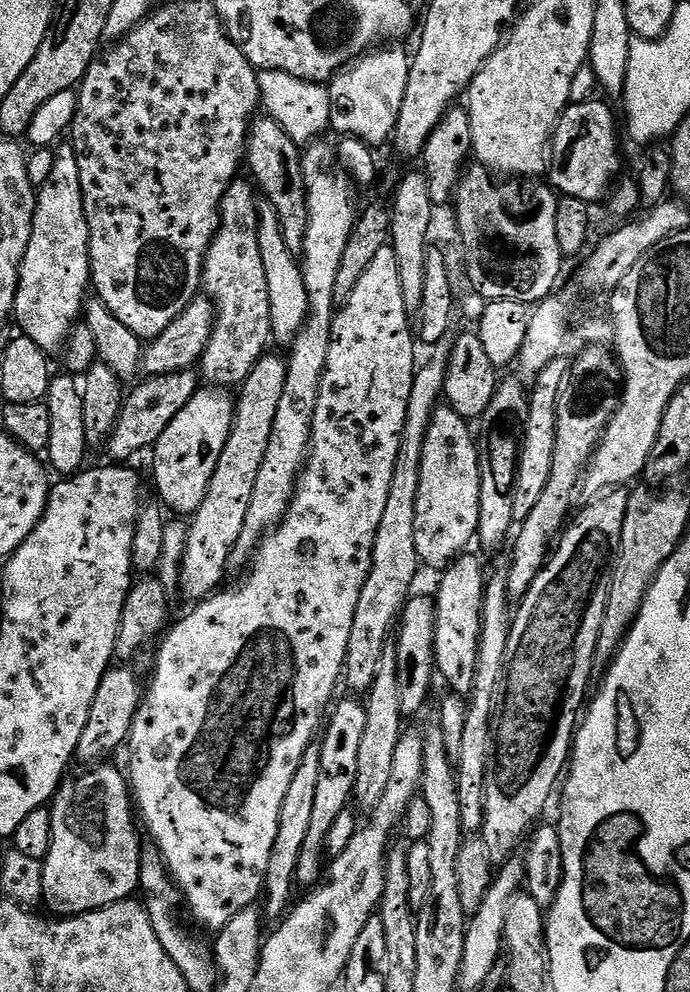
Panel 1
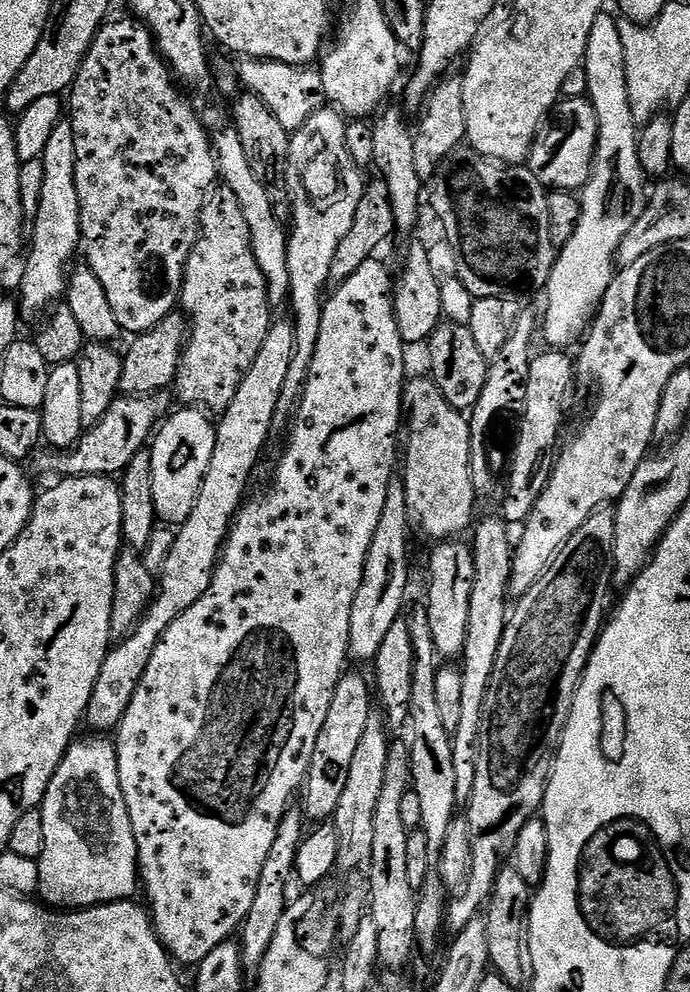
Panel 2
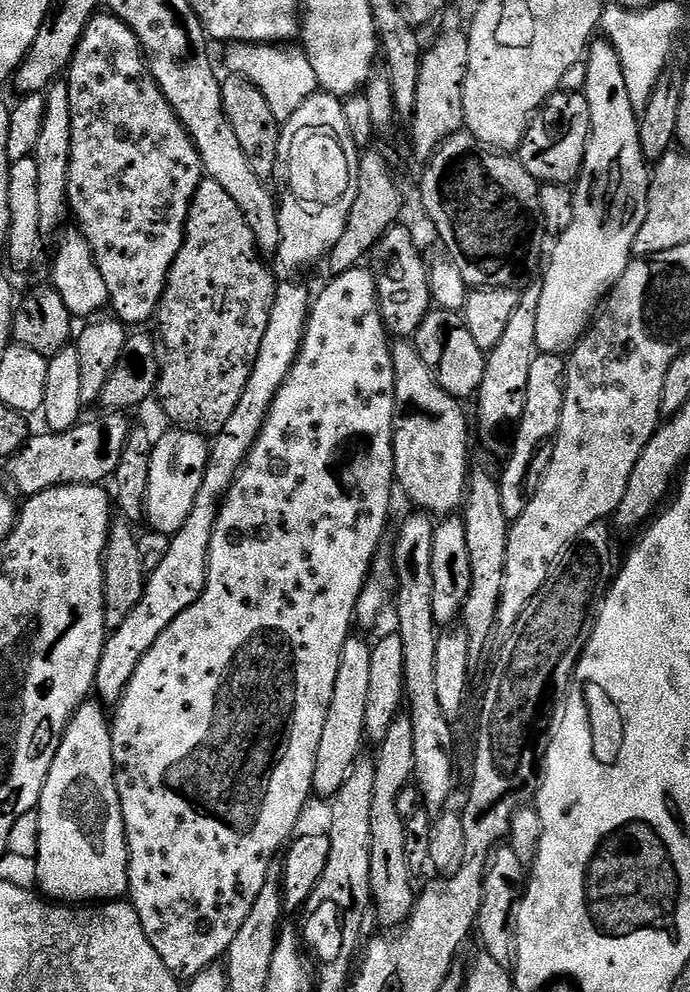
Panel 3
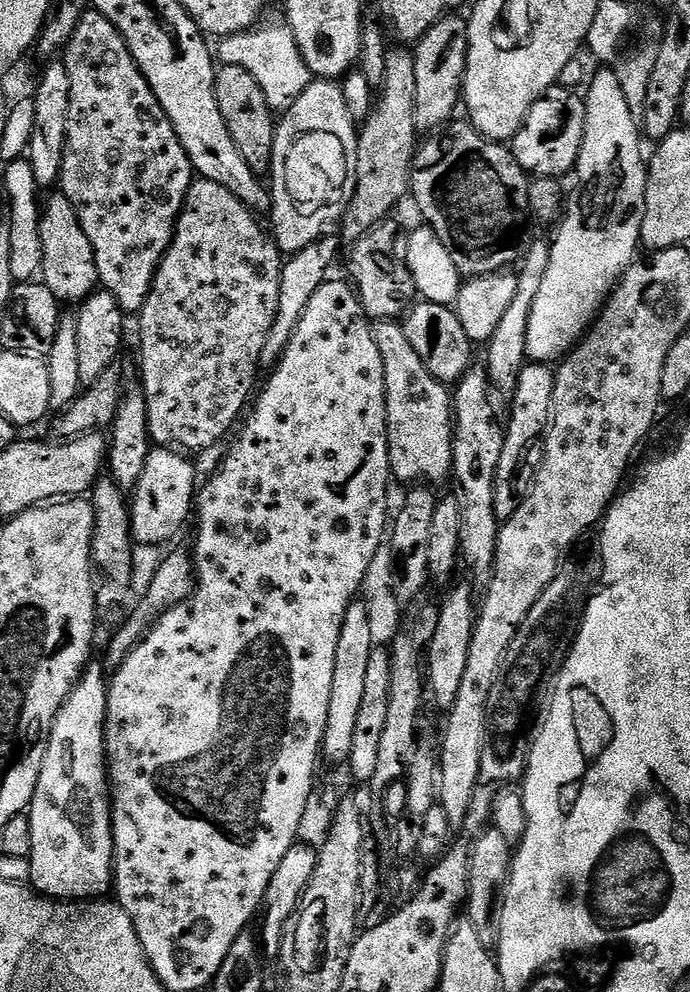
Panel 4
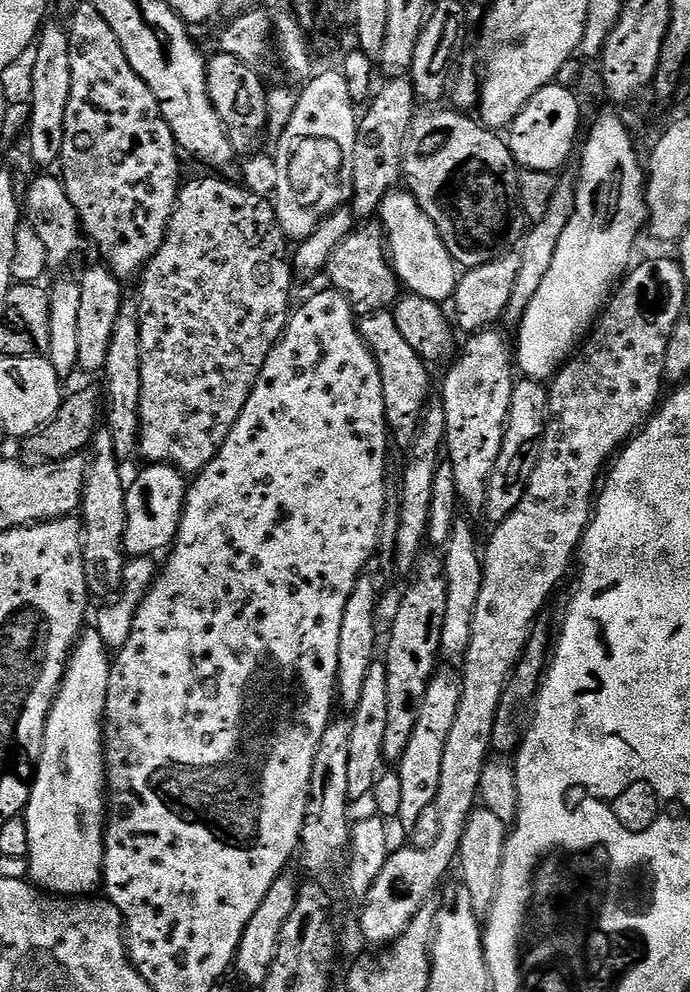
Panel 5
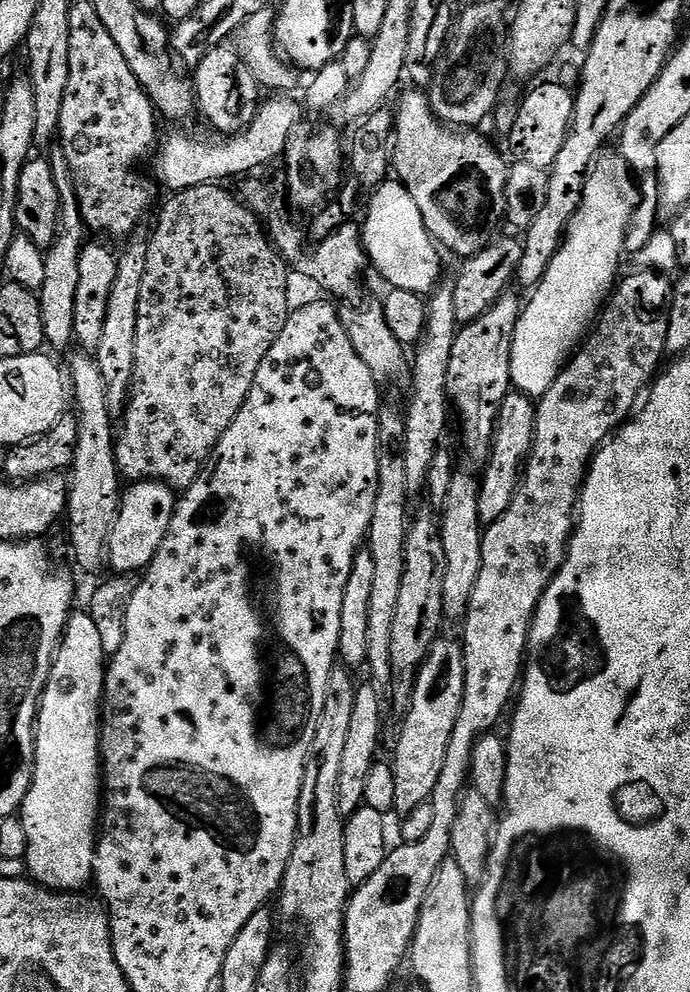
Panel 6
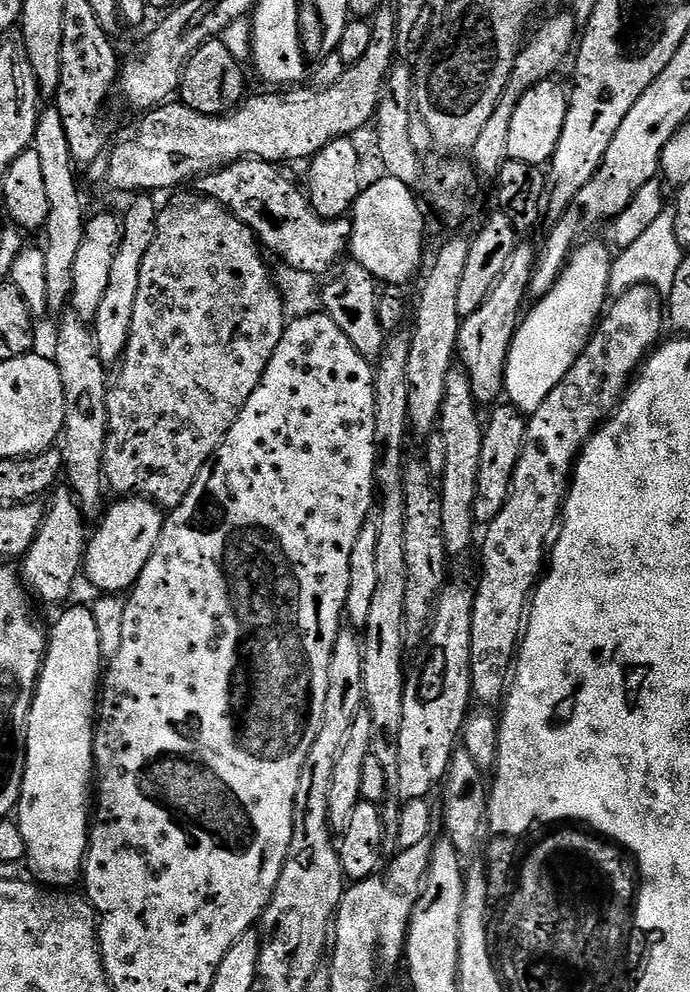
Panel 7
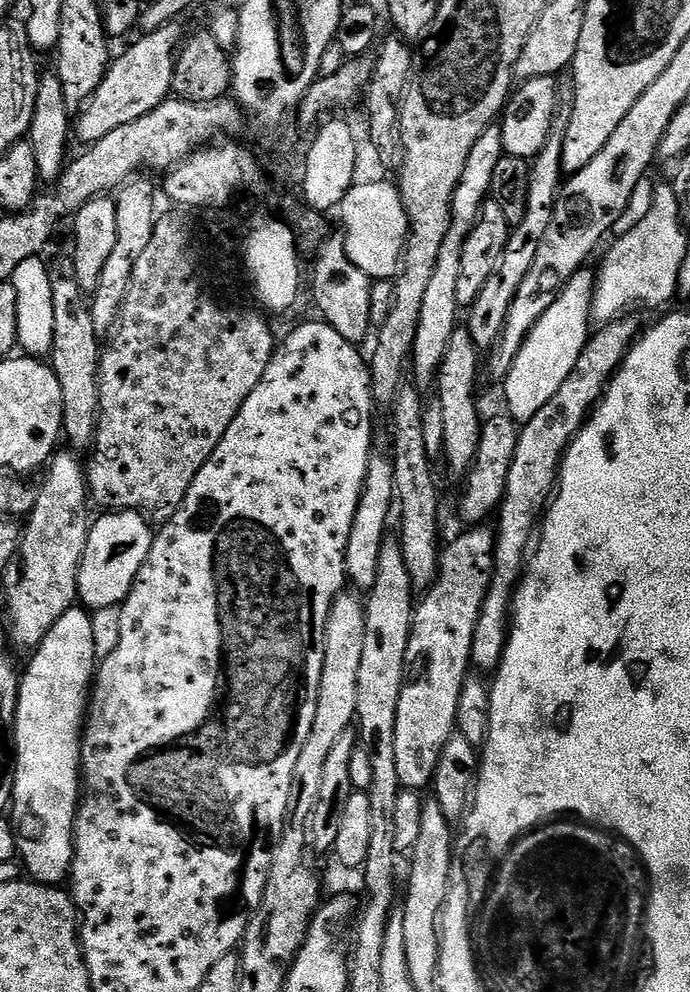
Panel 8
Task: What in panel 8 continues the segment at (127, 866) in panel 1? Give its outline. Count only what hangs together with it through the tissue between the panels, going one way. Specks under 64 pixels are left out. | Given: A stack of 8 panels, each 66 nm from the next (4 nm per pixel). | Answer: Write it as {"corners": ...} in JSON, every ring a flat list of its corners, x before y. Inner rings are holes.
{"corners":[[73,606,50,626,46,638,31,653,32,661,28,669,23,669,20,677,20,693,18,694,18,706,16,707,16,723,14,725,14,767,16,777,12,787,12,803,10,805,10,819,12,827,16,830,16,851,22,861,22,868,35,883,49,886,60,886,71,877,73,850,76,848,76,811,80,808,80,797,82,795,82,777,80,775,80,741,84,731,84,722,90,699,90,689,94,683,94,677,98,667,98,657,94,650,94,626,92,617,83,607]]}

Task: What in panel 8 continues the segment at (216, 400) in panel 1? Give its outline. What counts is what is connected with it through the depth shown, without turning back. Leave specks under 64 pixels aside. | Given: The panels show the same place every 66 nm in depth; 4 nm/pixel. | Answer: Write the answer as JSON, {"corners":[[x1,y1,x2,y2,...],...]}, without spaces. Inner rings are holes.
{"corners":[[108,510,91,521,86,538,86,550,80,559,76,591,78,600,85,609,115,608,124,603,130,594,134,582,138,578,138,570,142,570,142,562,146,562,146,554,150,554,154,539,154,528,149,517,142,512,125,512,123,510]]}

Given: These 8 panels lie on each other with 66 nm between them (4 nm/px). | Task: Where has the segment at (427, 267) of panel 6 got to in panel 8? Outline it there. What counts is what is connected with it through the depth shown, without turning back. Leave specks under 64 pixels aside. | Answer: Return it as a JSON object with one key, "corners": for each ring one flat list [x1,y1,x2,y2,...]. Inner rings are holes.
{"corners":[[393,181,358,182,340,203,338,215,346,227,342,234,350,260,375,281,393,279,402,266,403,252,411,231,399,187]]}

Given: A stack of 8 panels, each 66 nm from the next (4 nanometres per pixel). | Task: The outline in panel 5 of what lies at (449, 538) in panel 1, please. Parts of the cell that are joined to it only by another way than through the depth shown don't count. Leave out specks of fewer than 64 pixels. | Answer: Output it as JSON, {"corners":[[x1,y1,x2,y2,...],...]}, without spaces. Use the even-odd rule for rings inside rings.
{"corners":[[391,311,369,312,359,321,360,333,372,351,372,357,382,378,382,398,386,406,386,418,391,435,401,446,411,444,416,434,418,421,429,403,428,395,432,392,432,376,428,373,429,365,402,338,398,331,398,322,394,322]]}

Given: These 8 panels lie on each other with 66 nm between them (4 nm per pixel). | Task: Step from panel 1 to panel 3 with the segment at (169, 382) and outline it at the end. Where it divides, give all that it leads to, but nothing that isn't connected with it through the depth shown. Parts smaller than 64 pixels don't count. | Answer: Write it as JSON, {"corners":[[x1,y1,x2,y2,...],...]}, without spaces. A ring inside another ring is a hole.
{"corners":[[109,411,107,414,100,414,104,416,100,416,97,420,88,420,85,419,83,422,76,425,76,427,71,428,66,432,49,432,47,430,41,431,41,436,38,434,33,435,31,439,22,445,22,447,17,450,17,452,10,457,7,461,8,465,8,476,12,479,11,487,15,489,17,493,21,492,21,497,27,498,29,496,34,496,36,494,42,494,46,490,50,490,51,488,57,488,58,486,62,486,63,484,99,484,103,485,105,482,111,481,113,477,115,477,116,471,118,470,118,458,122,454,122,450,124,449,124,444,128,440,128,434,130,431,130,423,128,424,127,415,124,412,114,412]]}

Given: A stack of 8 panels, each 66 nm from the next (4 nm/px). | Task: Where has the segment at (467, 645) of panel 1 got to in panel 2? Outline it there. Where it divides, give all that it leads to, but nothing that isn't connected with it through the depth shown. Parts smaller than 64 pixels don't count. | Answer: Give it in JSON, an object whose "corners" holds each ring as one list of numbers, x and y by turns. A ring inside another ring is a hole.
{"corners":[[440,542,432,552,432,561,428,564,428,617,430,634,434,634,434,646,441,657,463,657,466,646,467,627,470,626,470,590,474,590,474,558,471,547,464,542]]}

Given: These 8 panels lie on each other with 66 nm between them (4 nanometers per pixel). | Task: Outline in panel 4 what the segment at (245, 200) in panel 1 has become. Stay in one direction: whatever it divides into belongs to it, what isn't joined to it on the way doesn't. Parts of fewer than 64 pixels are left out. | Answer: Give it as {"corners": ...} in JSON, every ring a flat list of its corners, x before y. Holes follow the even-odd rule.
{"corners":[[193,179,184,199,184,209,181,210,176,220,176,232,172,236,172,244,160,260,160,269,156,272,152,283,152,293,149,294,138,313,138,319,140,319,140,376,144,379,142,391,148,407,148,429,152,435,153,445,167,446,173,450,187,450,189,453,200,452,203,448,212,448,232,427,233,429,237,427,238,421,245,415,249,407,248,395,251,394,252,387,256,384,256,375,261,375,262,372,260,367,262,346,266,346,266,338,278,314,279,295,282,294,282,270,284,269,280,247,266,231,265,225,263,228,256,220,259,220,257,213,251,212,246,205,238,202,238,198,234,198,234,194,226,190,226,186,218,186,218,182,209,180]]}

